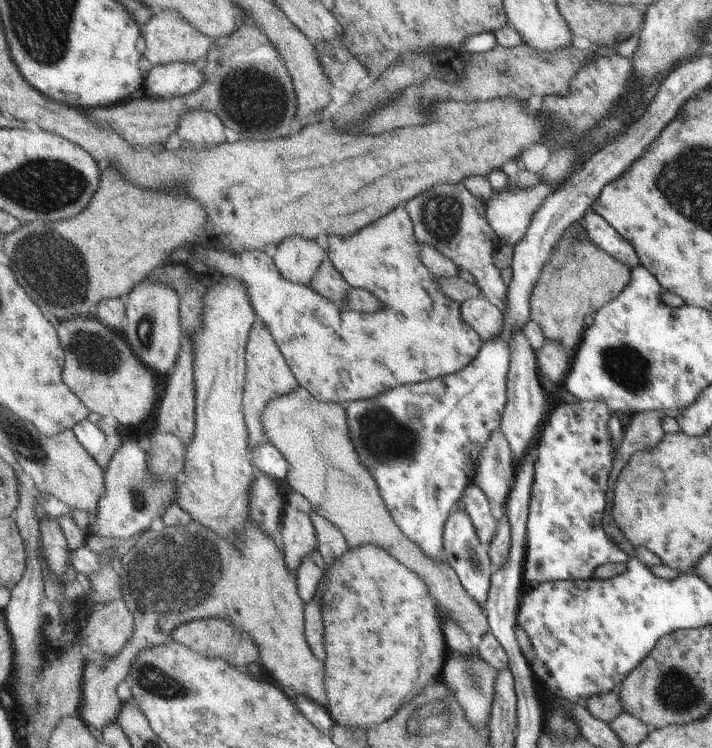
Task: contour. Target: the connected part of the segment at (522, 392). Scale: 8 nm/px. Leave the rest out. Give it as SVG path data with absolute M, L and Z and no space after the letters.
M520 329L510 340L509 349L512 352L512 362L508 372L508 402L505 404L505 412L502 415L500 426L506 440L509 442L514 466L518 466L523 459L524 452L536 444L540 438L540 430L548 418L544 392L538 382L538 366L536 366L536 354L532 350L530 340L525 332Z

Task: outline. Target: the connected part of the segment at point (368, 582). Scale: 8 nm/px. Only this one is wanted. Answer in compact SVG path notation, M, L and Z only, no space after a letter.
M376 545L348 549L348 554L332 566L322 600L326 600L322 602L322 614L326 620L324 687L328 693L327 711L336 725L364 732L376 728L442 675L449 650L445 644L442 622L437 617L437 606L425 581L385 549Z

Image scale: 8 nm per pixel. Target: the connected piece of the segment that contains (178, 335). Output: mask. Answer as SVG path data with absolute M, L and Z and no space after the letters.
M146 279L126 296L126 300L128 316L125 329L134 350L153 371L170 377L177 367L185 342L181 294L170 283Z

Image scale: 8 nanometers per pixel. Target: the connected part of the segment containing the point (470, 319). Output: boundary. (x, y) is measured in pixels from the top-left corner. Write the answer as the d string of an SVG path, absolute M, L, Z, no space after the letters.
M484 295L468 299L461 304L462 312L466 312L464 319L477 331L484 342L498 339L503 334L503 325L505 324L503 312Z

